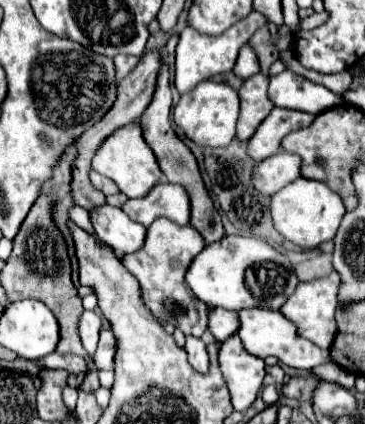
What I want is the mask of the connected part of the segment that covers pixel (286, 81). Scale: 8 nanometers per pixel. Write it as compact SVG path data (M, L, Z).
M288 70L269 77L269 99L277 107L313 115L337 105L337 95L327 87Z

